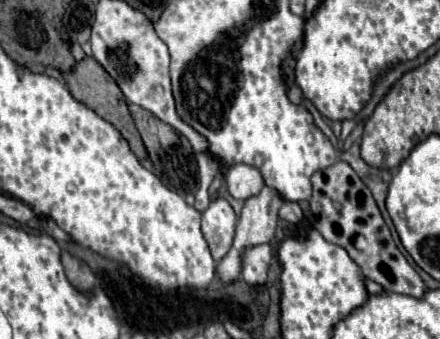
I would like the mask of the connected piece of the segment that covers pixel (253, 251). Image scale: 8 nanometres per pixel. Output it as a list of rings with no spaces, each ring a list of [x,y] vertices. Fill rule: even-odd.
[[[254,246],[244,252],[244,264],[242,264],[242,278],[250,286],[264,286],[268,280],[268,264],[270,264],[272,252],[270,246]]]

